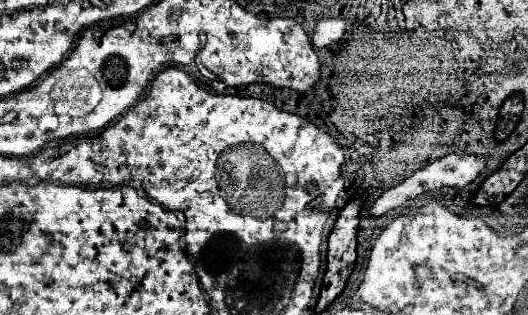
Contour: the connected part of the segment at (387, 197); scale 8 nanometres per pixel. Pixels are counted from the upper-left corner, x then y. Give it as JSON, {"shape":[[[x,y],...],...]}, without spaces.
{"shape":[[[466,151],[450,153],[450,155],[442,157],[442,159],[436,159],[436,161],[432,161],[430,165],[418,169],[414,175],[410,175],[410,177],[404,179],[402,183],[398,183],[398,185],[390,187],[388,191],[384,191],[384,193],[376,199],[376,203],[372,205],[370,215],[376,215],[376,217],[378,217],[378,215],[384,215],[384,213],[392,211],[394,207],[404,205],[404,201],[414,199],[414,197],[418,197],[420,193],[426,193],[426,191],[434,191],[434,189],[440,189],[440,187],[458,187],[458,189],[460,189],[460,187],[466,187],[468,183],[472,183],[472,181],[476,179],[476,175],[480,175],[480,173],[484,171],[486,163],[488,163],[486,157],[482,157],[482,155],[470,155],[470,153],[466,153]]]}

